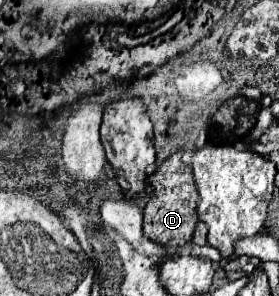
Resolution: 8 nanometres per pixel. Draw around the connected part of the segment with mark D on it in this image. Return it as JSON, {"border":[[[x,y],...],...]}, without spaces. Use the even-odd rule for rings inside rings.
{"border":[[[174,152],[170,158],[166,158],[154,172],[154,176],[148,178],[148,186],[152,188],[150,200],[144,208],[144,234],[150,240],[156,242],[166,242],[170,248],[176,248],[178,244],[182,246],[192,238],[194,226],[198,222],[196,216],[196,202],[198,202],[198,192],[194,184],[192,170],[188,166],[186,174],[186,164],[178,160],[178,152]]]}

